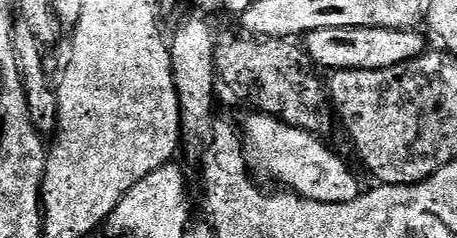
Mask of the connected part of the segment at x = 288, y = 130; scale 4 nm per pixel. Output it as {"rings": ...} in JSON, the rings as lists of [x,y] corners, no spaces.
{"rings":[[[250,112],[244,126],[244,149],[255,171],[263,170],[283,182],[287,191],[317,202],[347,202],[360,193],[352,171],[338,154],[333,154],[317,133],[290,126],[270,114]]]}

